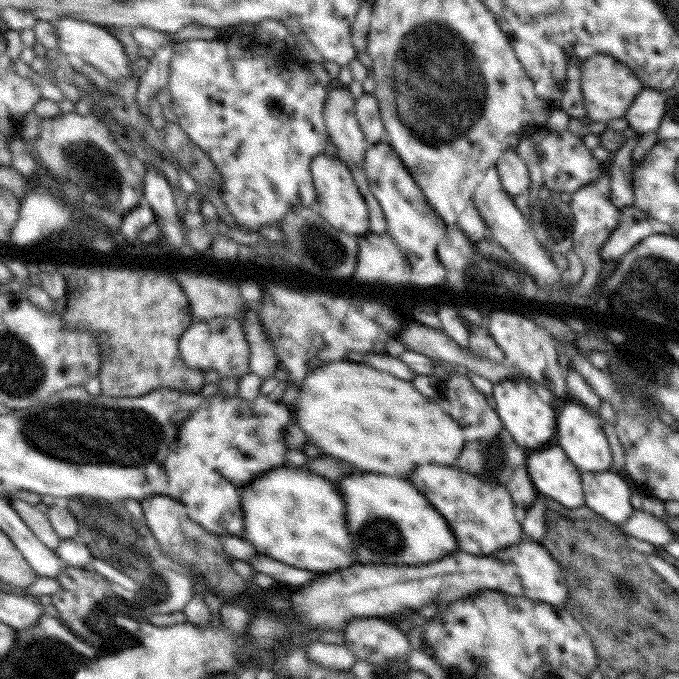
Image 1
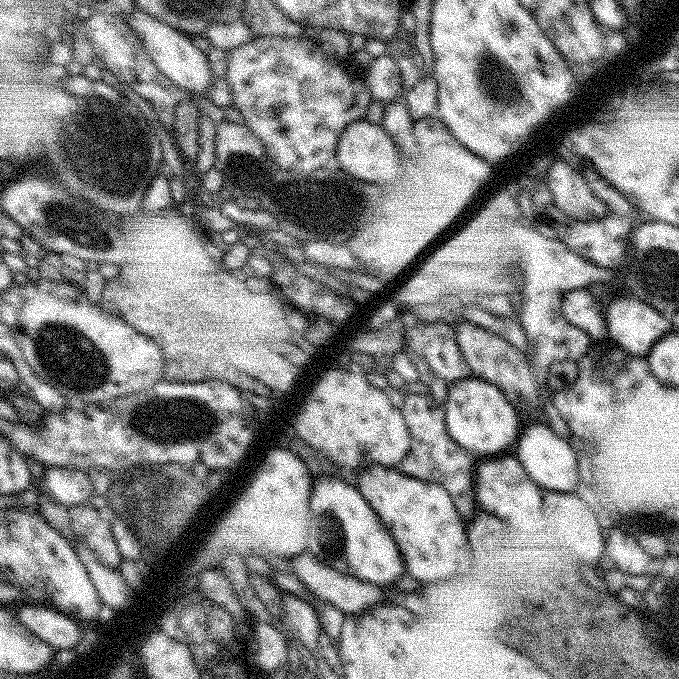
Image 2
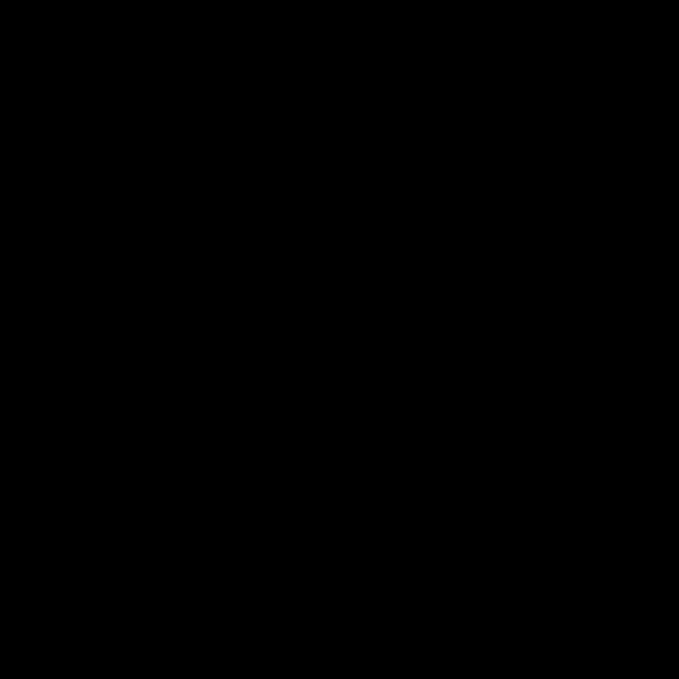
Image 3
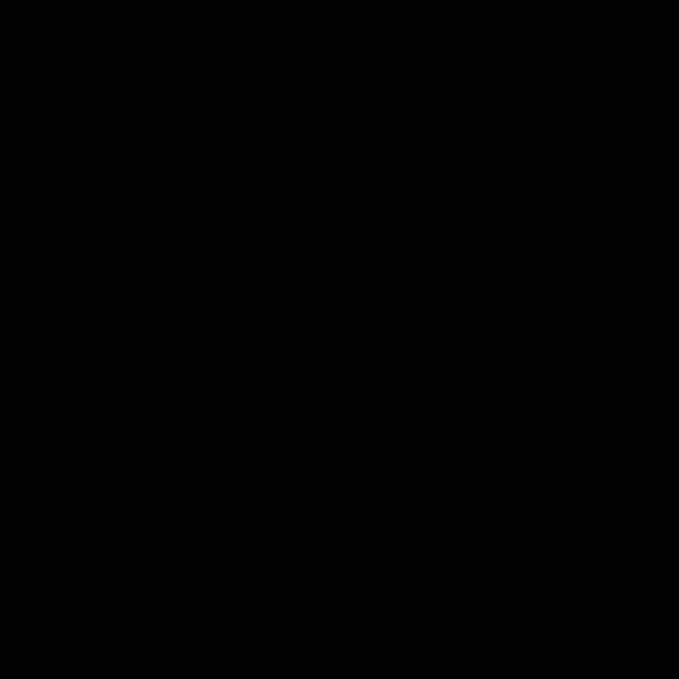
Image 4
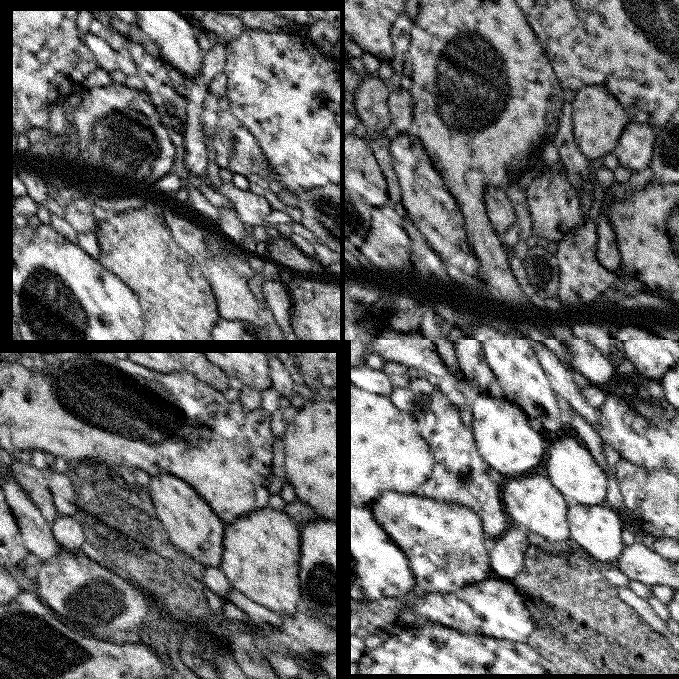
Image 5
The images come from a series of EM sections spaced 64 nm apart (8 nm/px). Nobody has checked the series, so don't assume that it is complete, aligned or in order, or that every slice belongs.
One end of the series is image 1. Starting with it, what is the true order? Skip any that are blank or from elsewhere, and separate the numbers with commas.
1, 5, 2

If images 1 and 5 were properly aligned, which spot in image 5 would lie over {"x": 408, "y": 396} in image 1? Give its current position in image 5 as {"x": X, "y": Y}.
{"x": 381, "y": 415}

